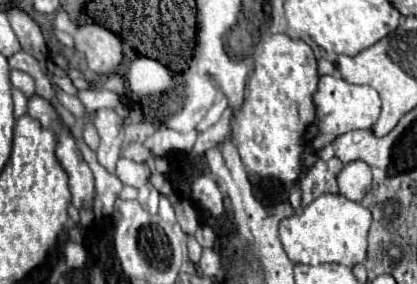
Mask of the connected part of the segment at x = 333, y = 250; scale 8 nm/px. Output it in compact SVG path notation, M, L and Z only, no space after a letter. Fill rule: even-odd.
M322 194L300 214L280 222L280 240L288 258L296 264L318 266L324 262L336 262L352 268L366 260L366 236L370 222L372 214L362 204L340 194Z

